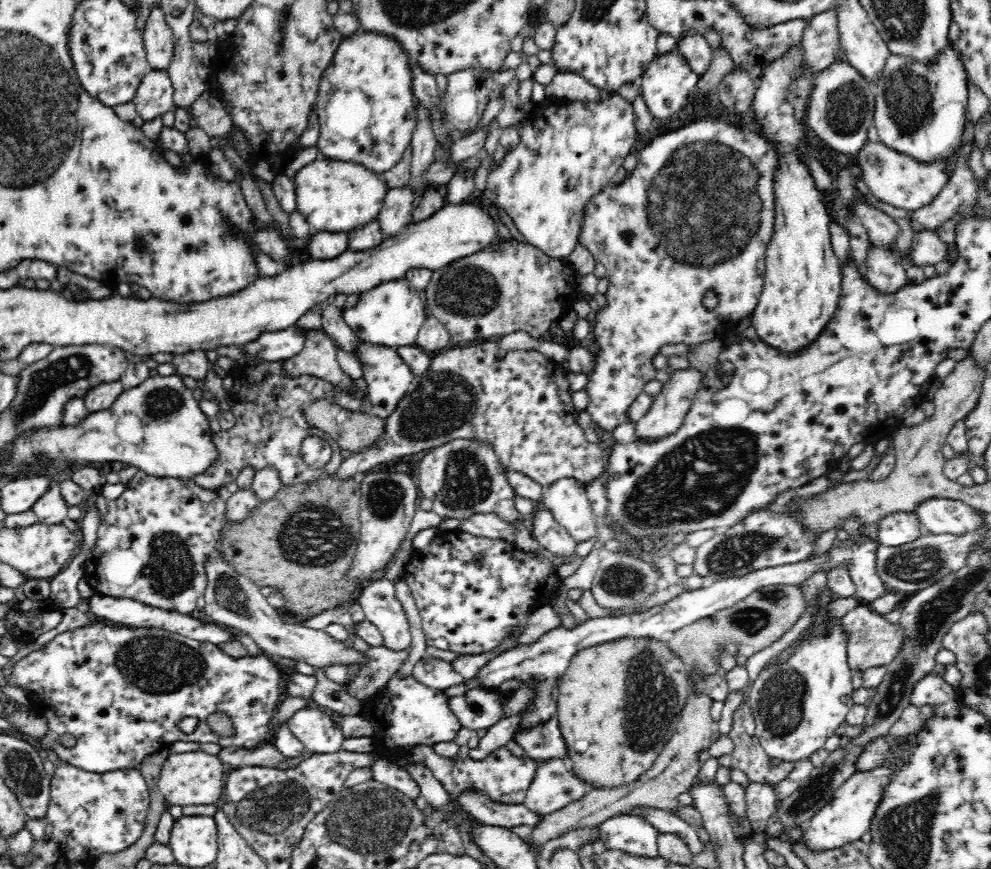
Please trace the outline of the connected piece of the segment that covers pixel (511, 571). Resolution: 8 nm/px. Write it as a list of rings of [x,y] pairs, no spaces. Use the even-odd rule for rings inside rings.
[[[438,530],[428,546],[414,550],[403,575],[422,618],[427,646],[462,655],[480,655],[496,650],[500,642],[512,635],[511,648],[518,648],[520,644],[515,638],[526,626],[531,610],[544,603],[552,604],[554,594],[563,591],[562,580],[551,563],[555,558],[556,555],[540,546],[535,552],[527,552],[518,549],[514,543],[473,536],[462,530]],[[476,557],[482,557],[482,560],[478,562]]]

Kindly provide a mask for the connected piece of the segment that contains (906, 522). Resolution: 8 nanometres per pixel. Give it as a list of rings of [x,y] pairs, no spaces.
[[[896,512],[880,520],[878,541],[886,547],[903,546],[918,540],[920,521],[915,512]]]

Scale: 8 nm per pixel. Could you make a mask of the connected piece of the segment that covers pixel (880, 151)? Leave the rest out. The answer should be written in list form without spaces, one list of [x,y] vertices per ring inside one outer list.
[[[870,142],[864,148],[860,148],[856,154],[856,168],[862,172],[861,179],[865,181],[871,190],[871,194],[880,201],[915,211],[936,199],[937,194],[949,182],[949,174],[946,160],[932,164],[922,164],[908,155],[904,155],[892,148],[888,148],[882,142]]]

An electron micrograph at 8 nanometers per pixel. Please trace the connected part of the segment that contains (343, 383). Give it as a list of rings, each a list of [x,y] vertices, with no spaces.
[[[316,329],[306,331],[305,337],[302,350],[281,362],[281,369],[288,376],[302,376],[302,374],[316,376],[335,384],[336,388],[353,392],[362,401],[369,398],[367,392],[361,392],[354,379],[344,373],[338,365],[336,347],[330,341],[330,337]]]

